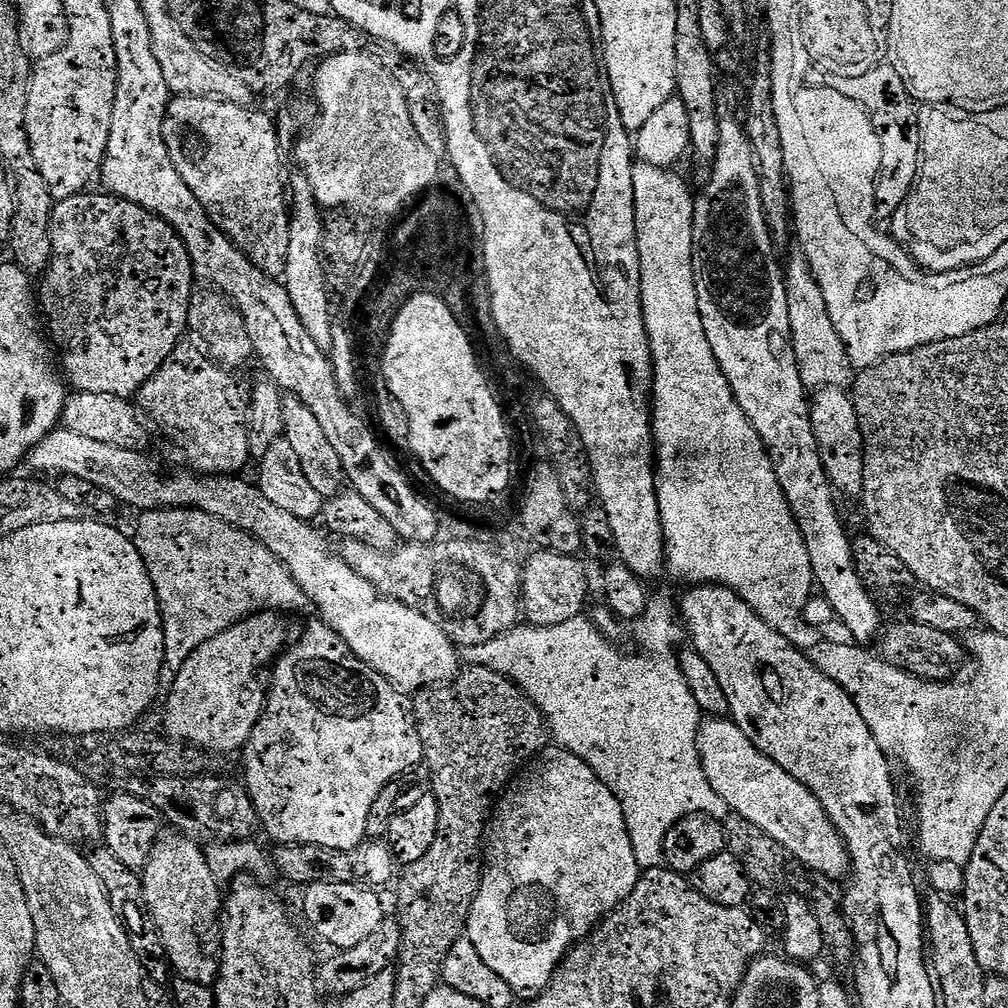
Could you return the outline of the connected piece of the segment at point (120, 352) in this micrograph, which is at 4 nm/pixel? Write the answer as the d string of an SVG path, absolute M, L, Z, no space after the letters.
M88 195L55 201L52 263L43 277L44 285L39 285L38 304L58 349L67 383L78 392L132 398L151 376L163 369L166 358L181 343L180 335L188 328L188 308L194 291L192 257L186 240L163 217L116 195Z

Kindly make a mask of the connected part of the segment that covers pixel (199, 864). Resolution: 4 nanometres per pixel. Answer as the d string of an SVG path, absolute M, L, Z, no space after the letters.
M161 835L142 869L145 901L167 948L169 965L181 977L211 985L218 976L218 964L204 953L200 931L222 912L222 884L207 864L205 849L188 836Z

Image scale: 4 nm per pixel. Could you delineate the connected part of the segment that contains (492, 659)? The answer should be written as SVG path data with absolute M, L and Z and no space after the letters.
M649 599L645 612L641 614L634 624L634 627L636 627L636 640L640 643L641 652L637 656L627 656L626 653L619 652L615 648L616 644L605 636L591 619L584 619L583 615L578 615L572 621L562 622L561 625L546 626L545 628L517 626L510 629L509 632L498 634L498 638L486 642L488 648L480 647L478 666L489 668L498 674L502 674L506 679L513 680L528 695L529 699L540 707L540 712L544 715L551 739L559 747L574 753L578 758L582 758L582 762L586 762L586 766L590 766L590 770L594 770L594 774L598 774L598 778L602 778L602 782L606 782L608 789L620 799L622 814L626 818L630 842L634 846L634 858L638 862L638 866L641 870L659 868L664 864L664 839L666 834L682 818L686 818L695 812L705 812L713 816L715 820L723 821L730 812L726 802L714 792L713 786L710 786L710 782L706 778L706 772L703 770L703 762L699 754L699 730L702 711L698 706L698 702L695 701L694 694L691 693L690 686L687 685L686 678L683 677L682 670L679 668L678 649L682 644L680 642L682 620L678 615L677 605L673 601L671 604L668 600Z

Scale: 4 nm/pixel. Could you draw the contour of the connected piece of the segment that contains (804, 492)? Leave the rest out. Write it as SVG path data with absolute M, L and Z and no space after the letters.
M721 119L717 154L710 163L710 169L712 173L709 174L704 189L695 197L692 239L694 282L698 290L698 310L702 314L702 330L706 330L706 342L710 342L714 358L718 358L718 366L725 368L726 382L730 382L738 406L742 406L746 418L768 449L780 488L786 494L800 533L804 535L815 587L829 600L835 619L844 623L845 630L853 636L851 639L860 646L871 645L872 636L874 640L882 632L880 608L876 605L876 596L864 584L855 568L852 540L844 533L844 524L840 521L840 512L835 504L838 496L828 480L818 442L815 440L811 426L810 396L799 377L798 362L792 345L787 290L784 285L785 269L782 260L776 257L778 245L772 240L770 226L767 225L756 157L753 156L745 125L739 119Z

